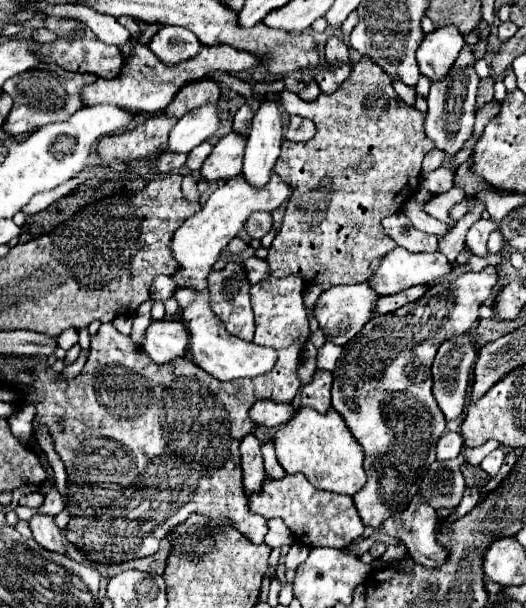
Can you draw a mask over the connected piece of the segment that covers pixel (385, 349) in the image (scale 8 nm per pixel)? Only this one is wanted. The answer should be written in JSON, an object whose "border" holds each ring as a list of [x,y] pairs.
{"border":[[[488,266],[480,272],[466,272],[442,280],[440,284],[428,288],[422,300],[390,312],[390,316],[376,316],[370,320],[370,324],[366,324],[366,328],[362,328],[362,332],[358,332],[358,336],[354,336],[354,340],[342,348],[342,356],[332,372],[332,408],[342,416],[344,424],[364,450],[364,470],[368,482],[358,494],[354,494],[354,504],[366,526],[380,528],[386,518],[404,512],[416,496],[426,468],[436,460],[436,444],[444,434],[446,420],[432,394],[432,360],[444,340],[472,330],[474,322],[478,320],[478,308],[492,298],[492,288],[498,284],[498,278],[500,268]]]}

